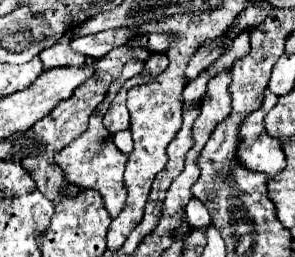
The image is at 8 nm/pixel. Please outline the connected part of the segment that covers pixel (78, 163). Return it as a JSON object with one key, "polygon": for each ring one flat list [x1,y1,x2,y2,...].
{"polygon":[[132,58,130,62,126,62,126,66,122,68,120,78,116,78,116,80,110,84,110,88,108,88,104,100,98,104,98,108,96,108,94,114,90,116,90,124,88,124,86,132,82,132,82,134,76,138,76,140,78,140,78,152,66,152,66,148,62,148,62,150,56,154,56,158,54,158,54,160,62,166,64,176,66,176,66,180,68,180,70,184,80,186,80,188,92,188,92,190,96,190,96,192,102,194,102,198,104,198,104,208,106,208,106,212,108,212,112,218,116,218,116,216,122,212,124,204,126,204,128,192,126,192,126,186,124,186,124,168,126,168,128,156,122,154,122,152,114,146,112,134,106,132,106,126,102,124,102,118,104,118,104,114,106,114,110,102,114,100,116,92,120,90,120,86,122,86,128,78,132,78,132,76,136,76,136,74,140,74,140,72,142,72,142,62,140,62,140,60,134,60,134,58]]}

